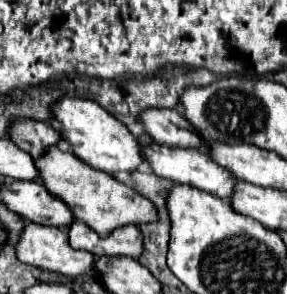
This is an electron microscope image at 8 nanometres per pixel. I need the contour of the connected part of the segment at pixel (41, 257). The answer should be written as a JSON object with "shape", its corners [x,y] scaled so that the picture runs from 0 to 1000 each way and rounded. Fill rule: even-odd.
{"shape":[[[91,755],[70,796],[70,816],[56,830],[56,878],[84,898],[146,912],[146,918],[174,918],[174,925],[202,925],[244,946],[272,946],[286,932],[321,932],[328,925],[328,871],[307,864],[300,850],[258,850],[237,823],[237,803],[188,769],[146,769],[146,762],[118,762],[118,755]]]}

